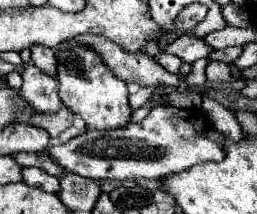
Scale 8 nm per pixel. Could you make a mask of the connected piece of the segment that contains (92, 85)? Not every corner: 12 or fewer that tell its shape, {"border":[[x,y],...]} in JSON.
{"border":[[81,43],[57,49],[59,97],[91,129],[129,123],[127,85]]}

